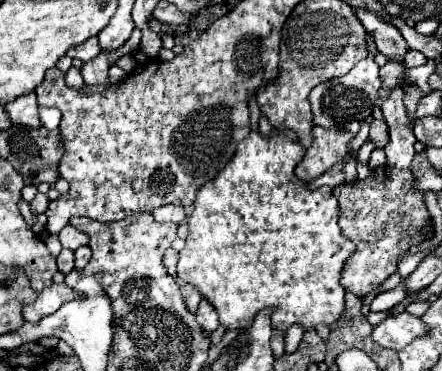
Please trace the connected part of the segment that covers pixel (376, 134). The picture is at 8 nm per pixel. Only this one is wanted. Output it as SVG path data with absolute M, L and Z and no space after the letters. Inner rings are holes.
M372 121L370 123L370 139L376 141L378 147L384 147L388 143L388 129L382 129L382 121Z

